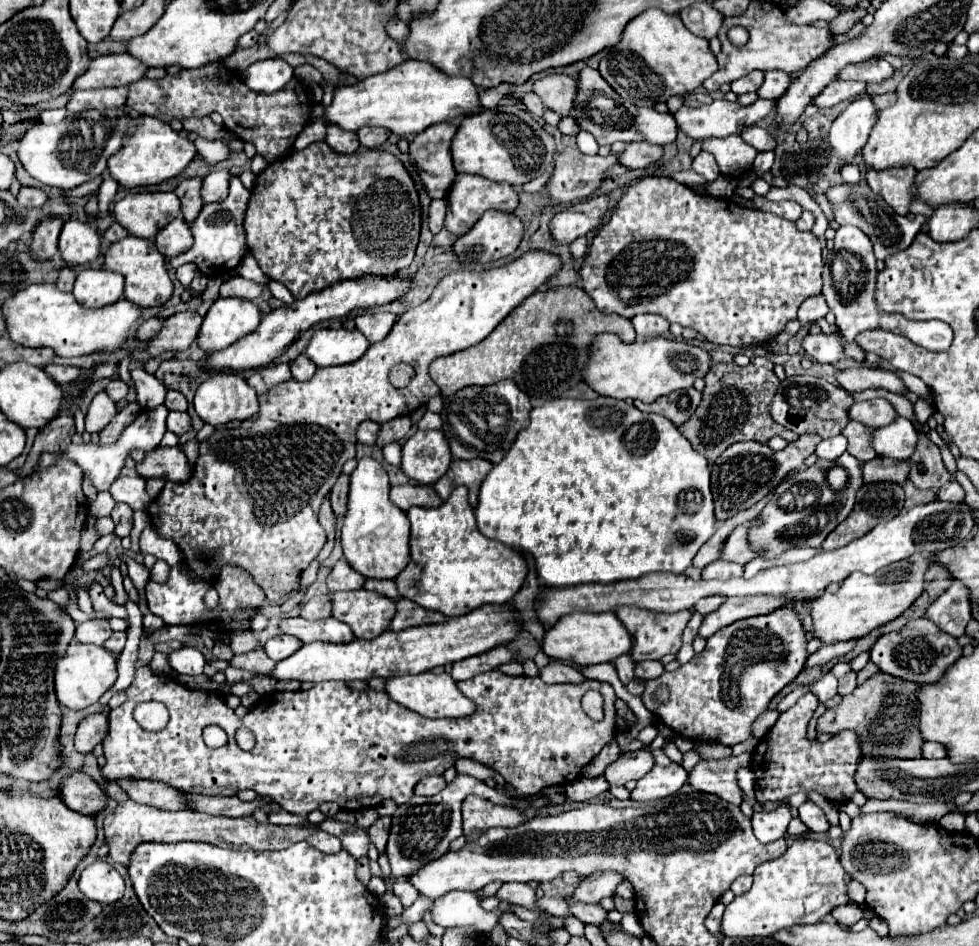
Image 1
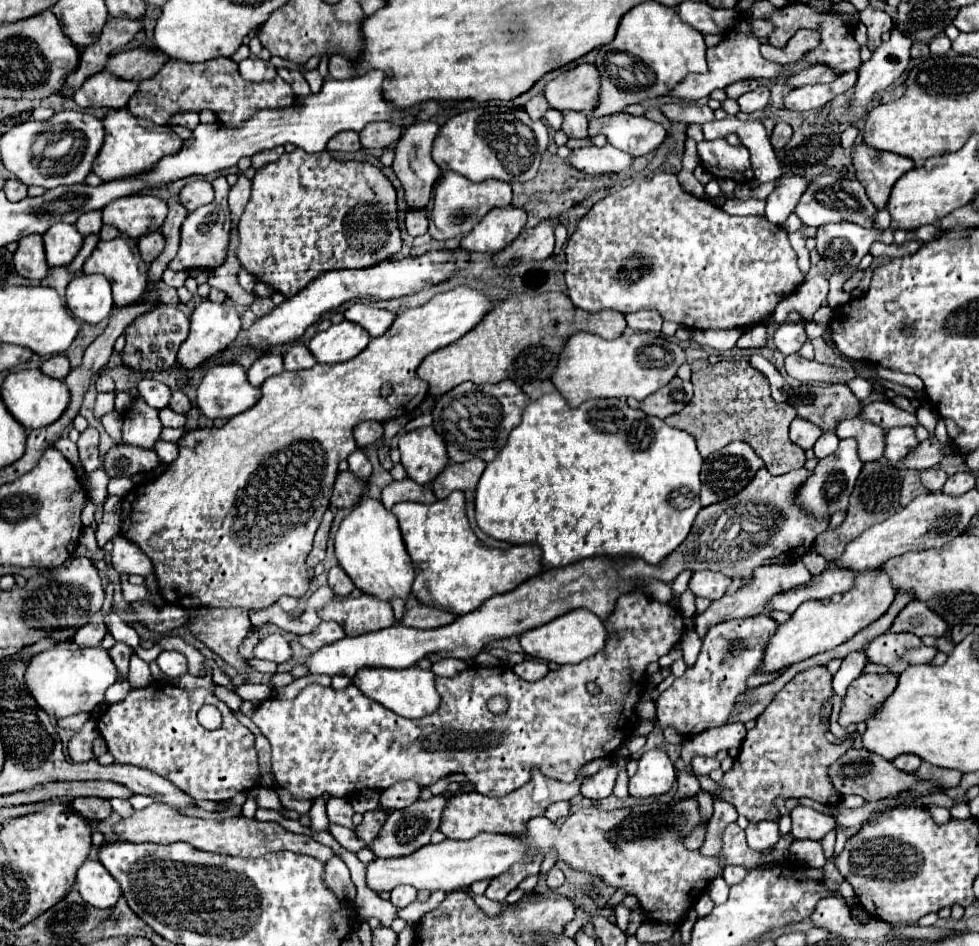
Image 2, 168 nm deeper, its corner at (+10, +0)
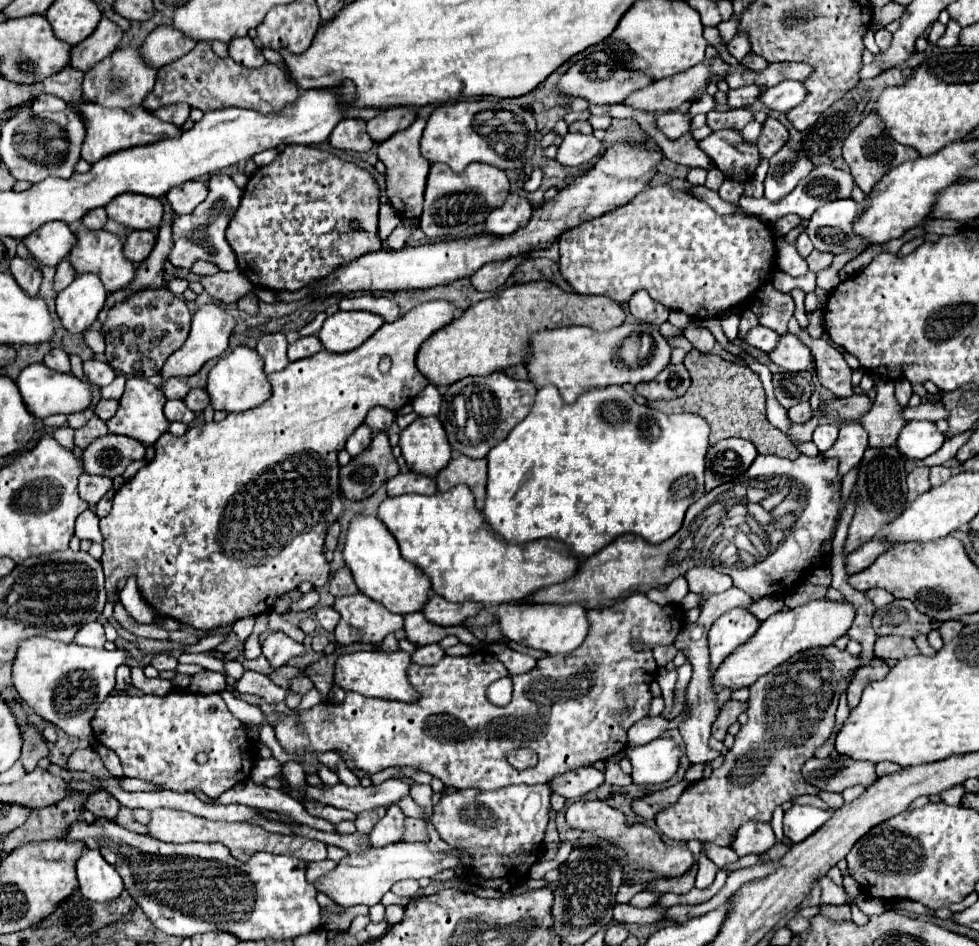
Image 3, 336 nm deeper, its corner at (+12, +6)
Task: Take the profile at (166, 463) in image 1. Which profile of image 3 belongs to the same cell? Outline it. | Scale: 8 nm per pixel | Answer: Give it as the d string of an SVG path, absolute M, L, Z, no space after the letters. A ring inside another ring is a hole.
M106 434L94 440L90 448L84 448L82 460L84 460L84 470L88 474L116 478L124 474L126 466L132 460L142 460L144 454L146 448L138 440L118 434Z

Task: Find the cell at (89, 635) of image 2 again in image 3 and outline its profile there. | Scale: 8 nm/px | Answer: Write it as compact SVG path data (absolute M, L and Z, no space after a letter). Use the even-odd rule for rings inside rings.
M90 622L80 628L80 632L74 638L76 644L80 646L92 646L92 648L104 648L106 636L104 636L104 626L102 622Z

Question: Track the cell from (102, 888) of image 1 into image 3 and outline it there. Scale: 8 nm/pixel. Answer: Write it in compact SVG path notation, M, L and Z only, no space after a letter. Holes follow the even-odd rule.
M84 850L76 866L80 892L92 902L110 902L116 900L122 890L124 882L116 868L108 864L98 850Z

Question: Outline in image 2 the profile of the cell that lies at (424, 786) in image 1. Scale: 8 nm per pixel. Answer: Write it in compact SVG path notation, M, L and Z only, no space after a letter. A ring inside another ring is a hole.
M398 782L396 786L390 786L388 790L382 792L380 804L388 810L400 810L410 806L412 802L418 800L422 788L416 782Z

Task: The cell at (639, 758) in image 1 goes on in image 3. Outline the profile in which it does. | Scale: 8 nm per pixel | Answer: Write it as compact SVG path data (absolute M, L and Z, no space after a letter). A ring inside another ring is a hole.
M590 766L590 768L578 768L574 772L566 772L562 776L556 776L548 784L554 794L560 794L566 800L572 800L572 798L584 796L586 792L596 790L602 782L604 782L604 774Z

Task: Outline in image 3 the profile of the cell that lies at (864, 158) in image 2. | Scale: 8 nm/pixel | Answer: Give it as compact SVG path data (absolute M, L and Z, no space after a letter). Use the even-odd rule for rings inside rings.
M872 110L868 116L862 118L862 122L850 132L850 136L844 140L844 146L842 146L842 156L846 160L846 164L850 166L850 172L856 180L856 186L862 188L864 194L870 194L870 190L874 188L874 184L886 174L890 172L892 168L896 168L898 164L906 162L906 160L912 160L912 158L918 158L918 150L910 148L910 146L902 146L898 144L894 138L890 138L890 134L886 132L884 124L882 124L882 118Z

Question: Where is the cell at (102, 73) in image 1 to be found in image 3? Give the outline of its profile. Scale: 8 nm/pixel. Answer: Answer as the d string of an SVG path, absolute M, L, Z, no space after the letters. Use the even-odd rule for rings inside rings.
M162 24L146 38L142 54L150 66L162 68L182 58L196 44L198 44L196 40L190 40L188 36L182 36L182 32L178 32L176 28L170 28L170 24Z

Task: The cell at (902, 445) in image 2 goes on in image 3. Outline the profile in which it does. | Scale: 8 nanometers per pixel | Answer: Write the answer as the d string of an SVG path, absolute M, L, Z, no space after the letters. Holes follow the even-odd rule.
M910 422L902 428L898 436L898 450L914 460L922 460L934 454L944 442L944 434L934 422Z

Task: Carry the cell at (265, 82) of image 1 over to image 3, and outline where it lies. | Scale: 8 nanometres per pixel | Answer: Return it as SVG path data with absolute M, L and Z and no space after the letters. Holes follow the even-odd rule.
M242 36L242 38L234 38L228 44L228 54L242 66L246 68L260 68L262 64L266 64L260 48L254 44L254 40L250 36Z

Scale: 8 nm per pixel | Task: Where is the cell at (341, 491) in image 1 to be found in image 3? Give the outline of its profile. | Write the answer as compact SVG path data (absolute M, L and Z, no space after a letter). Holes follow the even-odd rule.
M378 432L366 452L340 468L340 488L348 500L364 500L396 474L398 464L392 456L388 434Z

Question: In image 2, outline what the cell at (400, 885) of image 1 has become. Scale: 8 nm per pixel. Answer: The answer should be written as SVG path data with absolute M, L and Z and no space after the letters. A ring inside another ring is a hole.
M396 886L390 892L390 902L396 908L406 908L414 900L416 900L416 888L412 888L412 886Z

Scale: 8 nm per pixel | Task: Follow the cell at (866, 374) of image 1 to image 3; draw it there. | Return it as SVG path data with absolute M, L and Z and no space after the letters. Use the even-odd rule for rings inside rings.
M782 334L782 340L774 346L772 352L768 352L770 360L778 366L782 366L788 372L804 372L808 366L812 366L812 354L810 348L796 336L796 334Z

